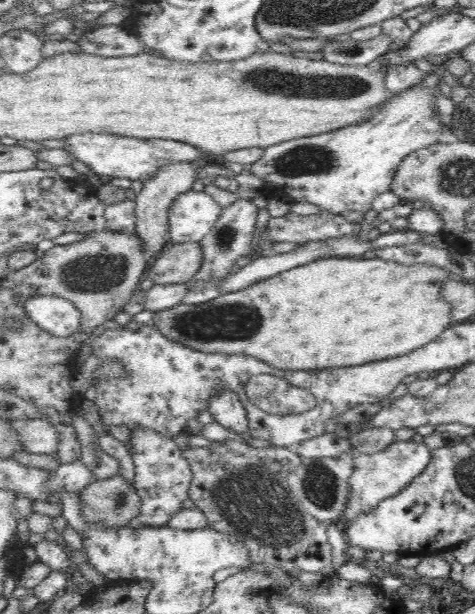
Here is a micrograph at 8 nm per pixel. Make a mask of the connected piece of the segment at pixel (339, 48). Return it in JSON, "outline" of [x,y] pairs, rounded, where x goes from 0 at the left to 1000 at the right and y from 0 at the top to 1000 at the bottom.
{"outline":[[[811,55],[777,65],[747,67],[737,60],[709,60],[680,67],[674,86],[684,99],[718,106],[777,106],[821,80],[827,65]]]}

